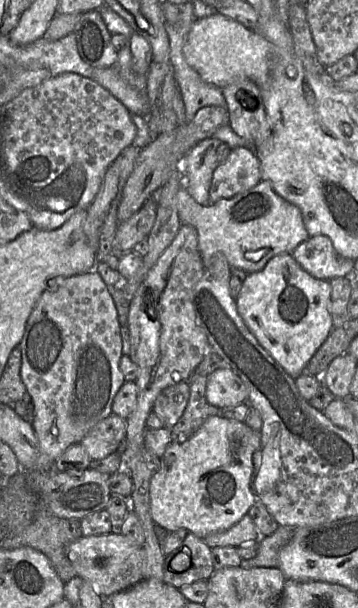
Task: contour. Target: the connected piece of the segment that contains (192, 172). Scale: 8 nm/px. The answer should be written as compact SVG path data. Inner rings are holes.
M214 137L196 143L181 160L183 185L200 205L209 205L209 191L217 168L217 149L223 142Z

